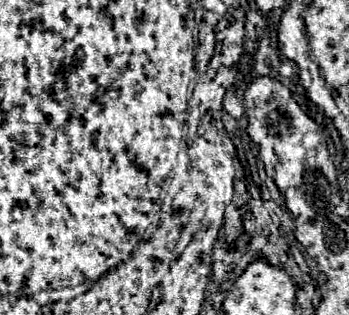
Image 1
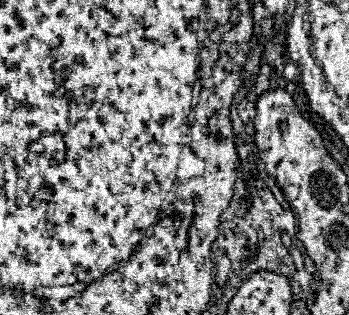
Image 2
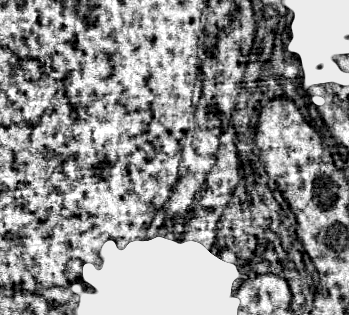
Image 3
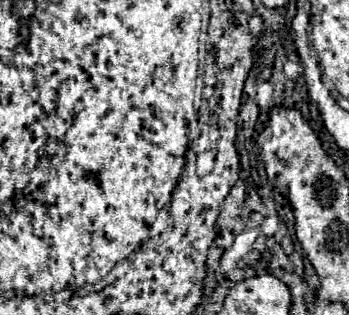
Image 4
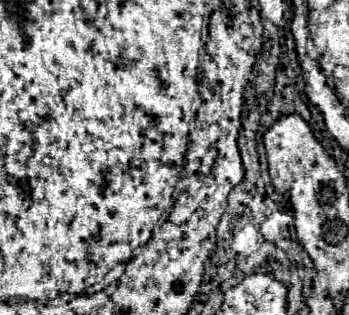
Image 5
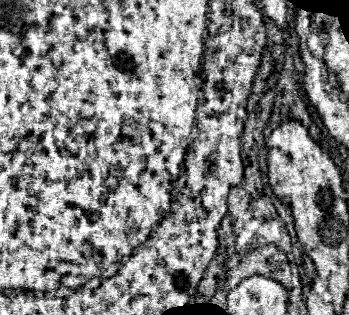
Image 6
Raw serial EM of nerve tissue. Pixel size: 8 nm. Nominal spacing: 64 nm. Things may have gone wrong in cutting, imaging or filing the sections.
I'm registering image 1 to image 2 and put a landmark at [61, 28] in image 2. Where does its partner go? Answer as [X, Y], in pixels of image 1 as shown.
[62, 27]

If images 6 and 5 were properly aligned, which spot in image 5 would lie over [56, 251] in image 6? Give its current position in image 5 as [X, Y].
[58, 256]

